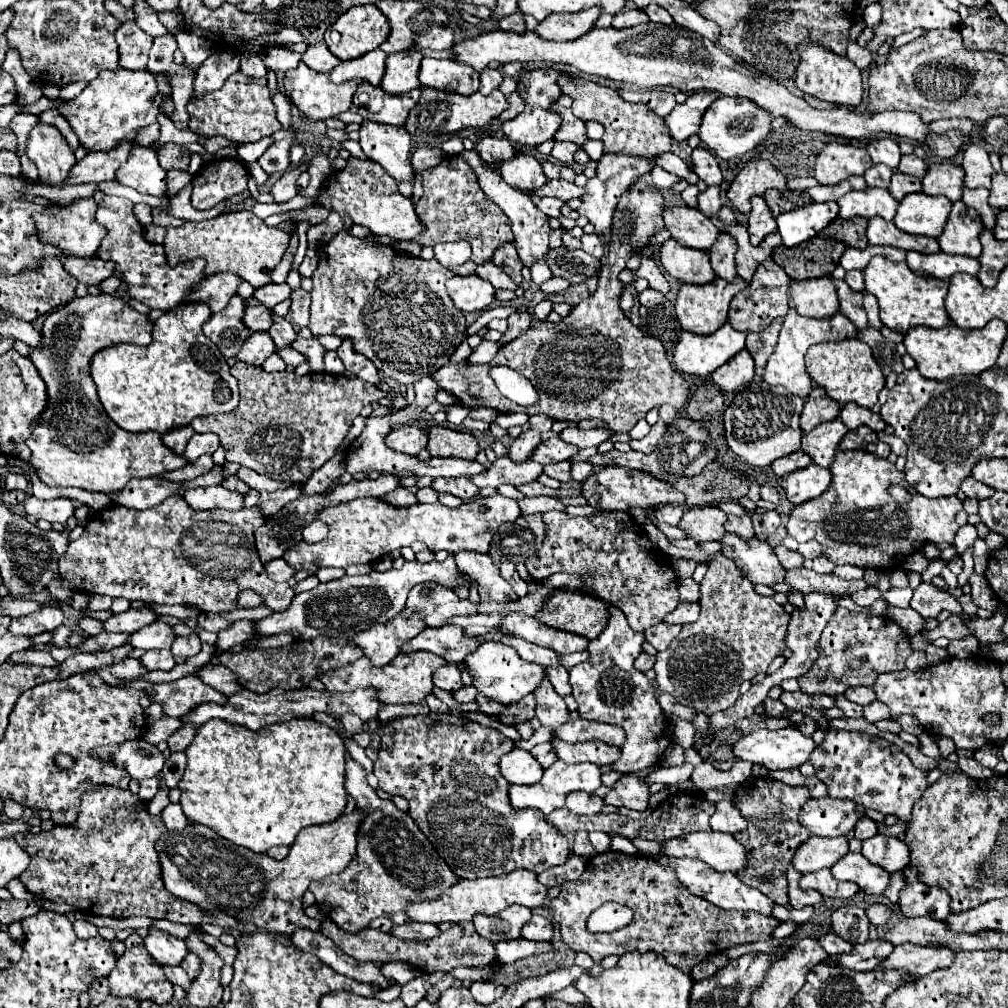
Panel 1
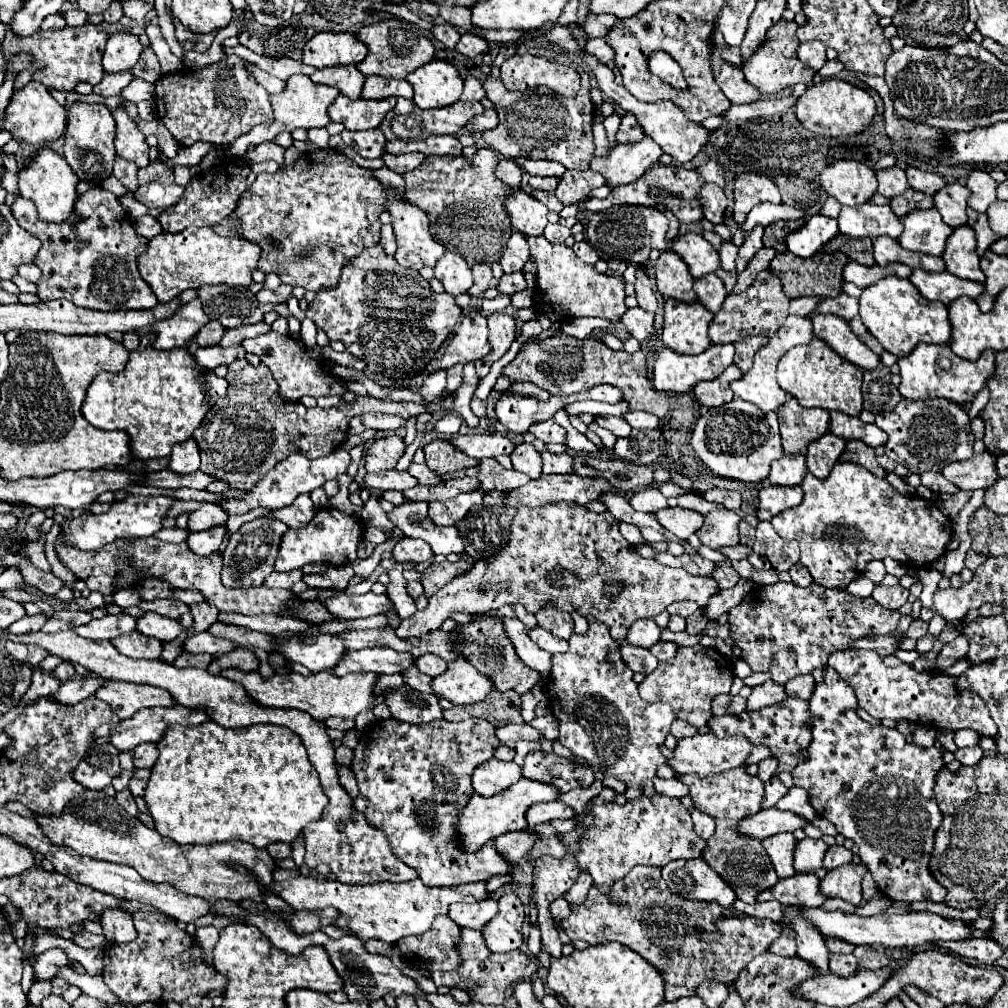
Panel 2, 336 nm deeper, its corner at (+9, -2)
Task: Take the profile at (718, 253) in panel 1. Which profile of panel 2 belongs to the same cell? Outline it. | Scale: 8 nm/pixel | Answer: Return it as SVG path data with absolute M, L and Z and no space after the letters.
M714 272L702 278L696 278L694 292L698 294L698 302L704 304L712 314L716 314L722 308L724 298L726 298L726 286Z

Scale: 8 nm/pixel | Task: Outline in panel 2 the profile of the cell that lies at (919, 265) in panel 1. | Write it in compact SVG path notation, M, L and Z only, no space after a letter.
M914 270L910 276L910 282L918 288L918 292L928 300L940 300L944 304L950 304L958 296L970 296L976 298L980 292L984 292L984 286L980 282L964 280L954 274L944 272L926 272L926 270Z

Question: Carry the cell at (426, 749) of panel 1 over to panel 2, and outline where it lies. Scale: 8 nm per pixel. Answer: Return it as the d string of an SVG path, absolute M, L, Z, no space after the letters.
M394 718L372 722L362 734L360 742L354 750L352 770L358 780L360 794L368 798L366 818L376 828L384 830L396 856L404 860L408 866L416 868L418 878L428 886L458 886L480 880L490 880L498 874L512 872L514 864L504 860L490 840L478 852L464 852L460 848L460 834L456 832L458 810L462 810L474 794L470 784L472 772L484 760L492 758L500 740L496 738L496 728L488 724L488 720L464 720L464 722L448 722L434 720L428 724L406 724Z

